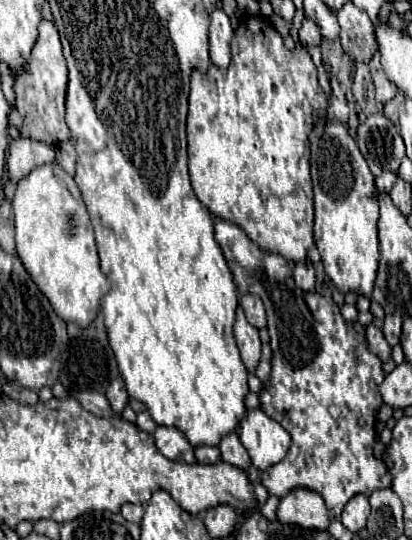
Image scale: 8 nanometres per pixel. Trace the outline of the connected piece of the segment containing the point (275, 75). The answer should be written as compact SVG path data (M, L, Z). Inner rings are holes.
M260 16L260 18L246 18L240 28L234 32L232 38L232 64L226 70L220 70L216 66L210 66L204 74L194 72L192 74L192 86L190 86L190 110L188 110L188 166L190 166L190 180L196 198L220 220L232 222L240 226L246 236L264 252L278 254L286 258L288 262L304 262L306 252L312 248L312 224L314 224L314 202L312 202L312 182L310 182L310 162L308 152L304 156L304 142L308 140L308 132L314 120L316 112L326 112L326 96L322 96L322 88L318 82L318 70L306 52L302 44L296 44L294 50L288 50L284 46L282 36Z

